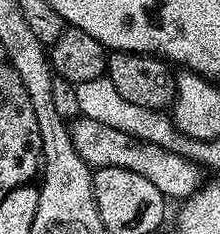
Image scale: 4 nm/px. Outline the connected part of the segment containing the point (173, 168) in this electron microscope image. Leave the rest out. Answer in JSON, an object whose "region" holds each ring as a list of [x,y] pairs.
{"region":[[[78,117],[72,120],[69,140],[73,142],[75,153],[79,153],[79,157],[83,157],[83,161],[89,164],[90,168],[122,167],[139,173],[139,177],[147,177],[147,181],[151,181],[151,185],[155,185],[155,189],[159,189],[159,193],[164,195],[166,200],[184,201],[202,186],[202,168],[193,160],[164,151],[154,143],[143,143],[119,129],[103,125],[96,117]]]}

